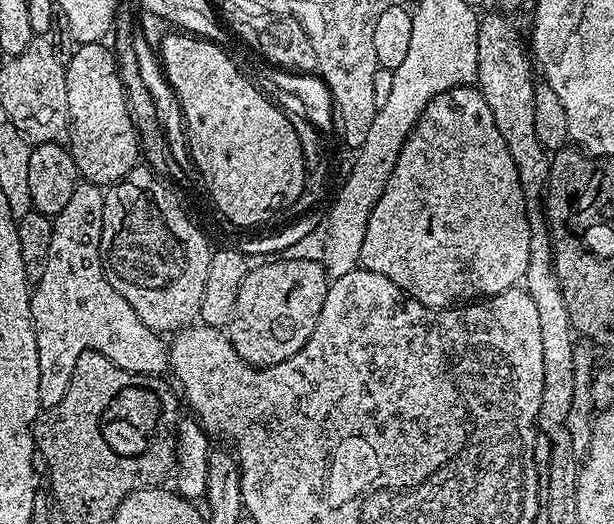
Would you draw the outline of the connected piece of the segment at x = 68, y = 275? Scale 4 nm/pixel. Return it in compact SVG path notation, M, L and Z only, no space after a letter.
M78 181L71 201L53 218L51 252L43 268L43 276L29 295L29 315L35 332L35 348L39 348L39 392L43 396L60 396L67 392L75 360L85 350L107 356L128 374L161 376L169 370L167 342L153 330L111 288L101 262L101 229L105 190L93 182Z

